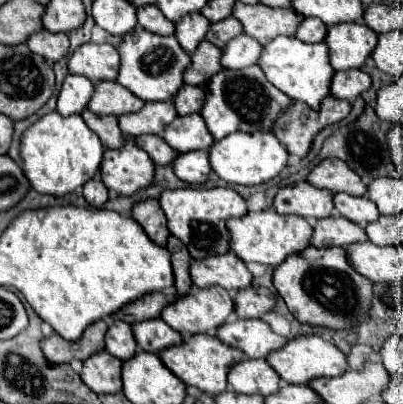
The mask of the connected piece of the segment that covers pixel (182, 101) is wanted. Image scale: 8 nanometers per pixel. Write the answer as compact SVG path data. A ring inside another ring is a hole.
M184 85L176 99L174 99L174 105L176 105L176 111L180 115L188 115L188 113L200 113L202 111L202 101L206 99L206 93L202 87L190 87L190 85Z

